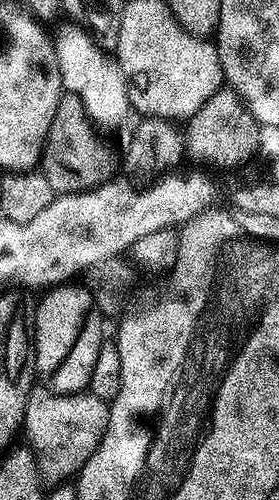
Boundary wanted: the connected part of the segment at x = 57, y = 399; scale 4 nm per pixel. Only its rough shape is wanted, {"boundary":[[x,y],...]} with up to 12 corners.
{"boundary":[[38,390],[25,443],[39,473],[73,477],[97,444],[107,405]]}

